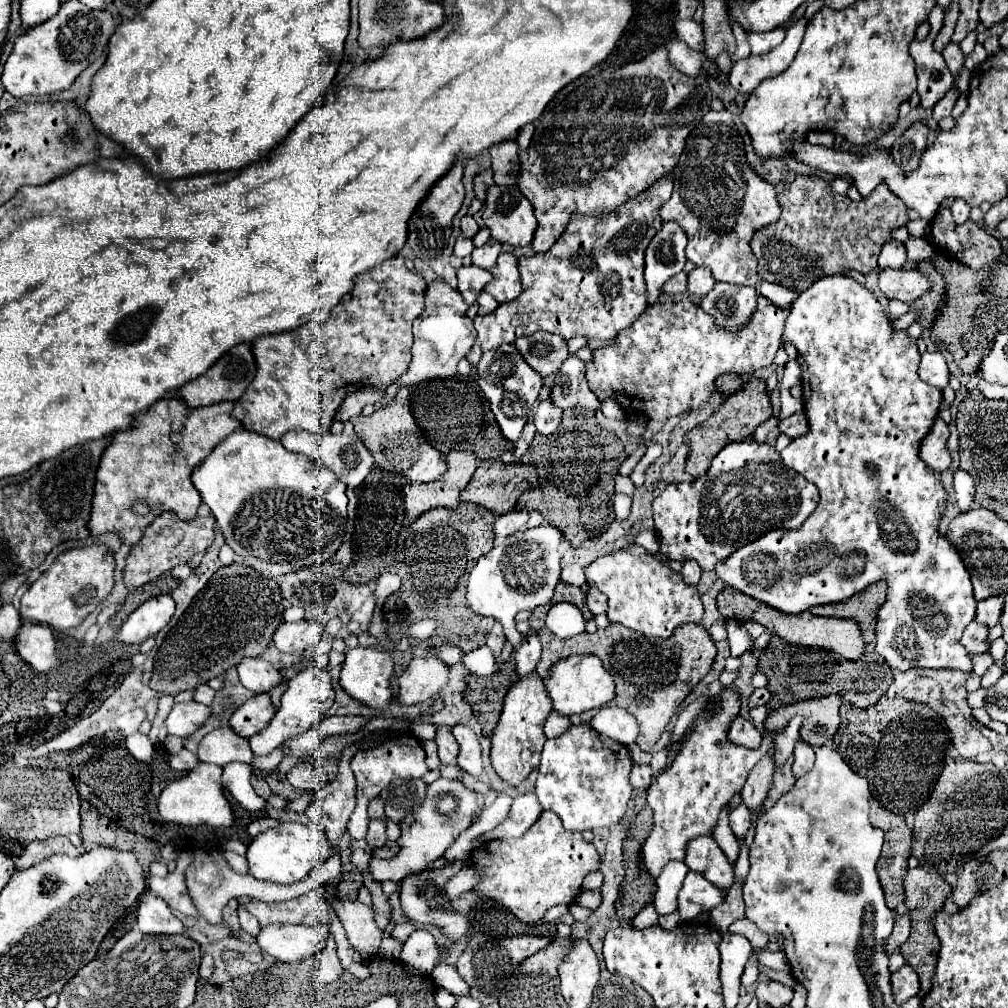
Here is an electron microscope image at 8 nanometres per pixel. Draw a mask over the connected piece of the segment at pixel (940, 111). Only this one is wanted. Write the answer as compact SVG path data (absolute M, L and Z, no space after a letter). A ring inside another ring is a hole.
M952 88L952 90L934 106L934 120L936 120L936 122L942 120L942 118L946 118L946 116L950 116L956 98L958 98L958 92Z

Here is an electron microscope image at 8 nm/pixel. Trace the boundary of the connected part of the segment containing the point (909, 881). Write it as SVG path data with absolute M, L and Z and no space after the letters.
M912 868L912 870L908 870L908 874L904 878L904 890L906 890L906 906L908 906L908 912L910 912L910 918L912 918L912 934L900 946L900 952L906 958L906 962L918 972L920 986L922 986L918 996L924 998L930 990L932 976L936 972L938 950L940 950L940 942L938 942L938 936L934 932L934 916L942 910L944 900L952 892L952 886L942 876L932 876L924 868Z

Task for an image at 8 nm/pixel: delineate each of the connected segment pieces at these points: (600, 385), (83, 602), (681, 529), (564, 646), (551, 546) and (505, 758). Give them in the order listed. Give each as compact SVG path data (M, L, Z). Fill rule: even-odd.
M758 296L758 308L744 330L738 332L726 332L722 328L716 330L712 316L708 316L700 306L692 304L690 300L678 300L678 302L656 302L640 314L640 318L624 328L612 344L594 350L594 360L586 364L586 378L598 400L612 398L616 404L624 408L628 414L642 416L644 420L658 420L666 422L672 416L682 416L688 410L696 410L700 404L708 402L714 382L720 374L736 372L756 372L764 366L770 366L778 348L780 348L780 336L784 332L784 322L790 308L778 308L768 298Z
M102 544L66 550L32 586L40 588L28 588L24 592L20 600L20 618L26 624L46 624L54 630L74 628L110 594L114 586L114 558Z
M742 440L724 446L702 478L666 486L652 510L664 556L676 562L696 560L702 570L714 570L716 562L772 528L800 528L816 504L818 488L786 468L772 446Z
M610 624L606 630L596 630L594 634L582 632L566 640L554 636L546 626L542 626L538 630L538 636L542 640L540 662L548 660L546 654L556 654L554 662L568 658L570 654L594 654L602 660L604 668L614 676L616 682L616 698L612 700L612 704L624 708L636 718L640 726L636 744L644 752L650 752L676 708L708 674L716 656L716 646L710 634L700 624L678 626L668 640L646 638L640 632L632 632L626 626L618 624Z
M553 525L532 528L526 538L506 538L484 554L468 580L468 606L472 612L492 616L504 626L504 634L514 648L522 641L514 618L522 610L534 610L548 604L554 596L554 588L560 580L560 558L562 558L562 532Z
M538 674L520 678L504 696L504 710L492 734L490 758L492 758L492 766L496 774L510 786L518 786L534 768L538 768L540 750L546 742L544 724L550 712L552 712L552 700L548 698L544 680Z

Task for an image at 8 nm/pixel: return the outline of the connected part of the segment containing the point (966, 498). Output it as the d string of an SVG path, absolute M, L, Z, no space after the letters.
M958 470L954 474L954 490L956 490L956 502L960 506L962 512L968 512L972 510L972 504L974 504L974 480L968 472L964 470Z

